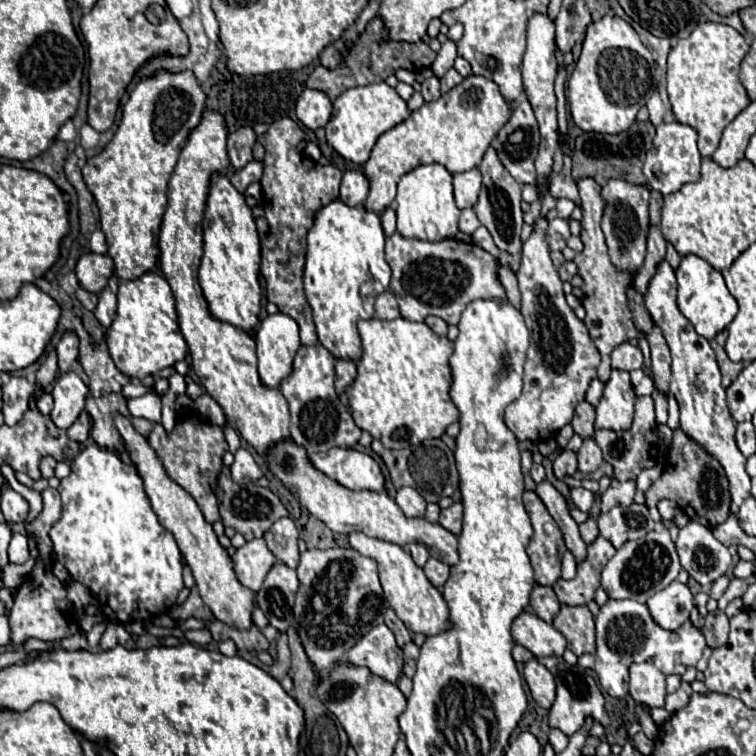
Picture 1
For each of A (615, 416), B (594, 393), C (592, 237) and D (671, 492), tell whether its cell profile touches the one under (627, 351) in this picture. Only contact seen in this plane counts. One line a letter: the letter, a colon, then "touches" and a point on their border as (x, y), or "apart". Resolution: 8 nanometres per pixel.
A: touches (620, 369)
B: apart
C: touches (613, 350)
D: apart

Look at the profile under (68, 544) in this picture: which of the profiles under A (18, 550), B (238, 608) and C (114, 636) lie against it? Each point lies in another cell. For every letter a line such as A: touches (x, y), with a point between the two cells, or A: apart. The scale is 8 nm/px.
A: apart
B: touches (155, 512)
C: touches (117, 621)

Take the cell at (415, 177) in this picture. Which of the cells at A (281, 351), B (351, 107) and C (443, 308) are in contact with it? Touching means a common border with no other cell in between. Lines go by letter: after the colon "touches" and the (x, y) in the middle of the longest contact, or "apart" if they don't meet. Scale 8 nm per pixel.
A: apart
B: apart
C: touches (423, 239)

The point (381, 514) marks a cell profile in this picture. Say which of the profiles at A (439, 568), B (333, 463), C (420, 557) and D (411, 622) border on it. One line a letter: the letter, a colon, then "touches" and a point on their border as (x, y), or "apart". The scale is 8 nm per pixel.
A: touches (441, 560)
B: touches (339, 482)
C: touches (419, 543)
D: touches (375, 537)

